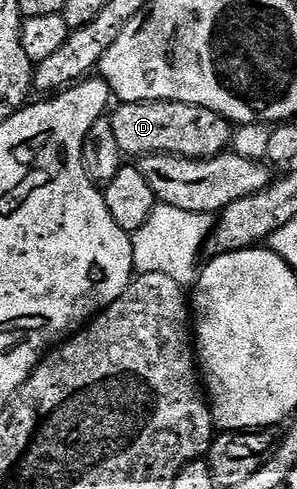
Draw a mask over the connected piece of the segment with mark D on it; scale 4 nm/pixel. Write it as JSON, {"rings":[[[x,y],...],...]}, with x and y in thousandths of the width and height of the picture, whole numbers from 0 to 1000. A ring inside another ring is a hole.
{"rings":[[[414,209],[374,233],[411,317],[599,315],[606,323],[717,323],[785,297],[788,252],[710,221],[613,209]]]}

